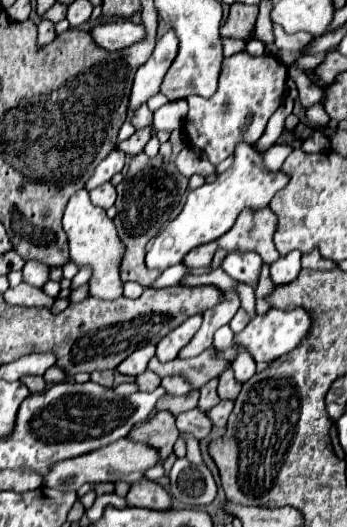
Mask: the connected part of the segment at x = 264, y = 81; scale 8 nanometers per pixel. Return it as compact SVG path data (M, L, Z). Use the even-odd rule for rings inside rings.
M247 52L233 54L223 60L219 74L219 88L211 98L189 96L187 98L188 113L184 120L184 131L191 146L199 148L211 164L221 164L229 154L233 154L239 142L253 144L265 132L267 120L281 106L287 70L283 62L275 56L251 56ZM247 116L253 116L247 122ZM195 118L201 118L197 124Z

